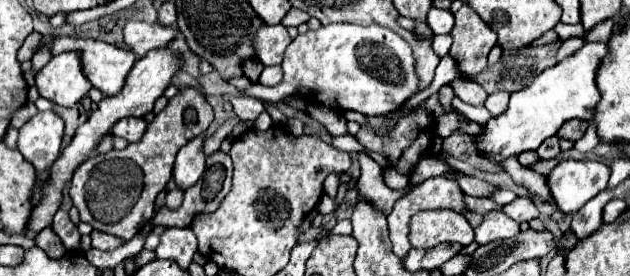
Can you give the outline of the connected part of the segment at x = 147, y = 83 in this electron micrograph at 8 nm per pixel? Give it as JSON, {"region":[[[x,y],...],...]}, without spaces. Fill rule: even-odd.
{"region":[[[165,47],[165,49],[155,49],[155,51],[149,51],[145,57],[137,59],[137,63],[133,65],[133,69],[129,71],[127,75],[127,81],[123,85],[123,89],[117,93],[117,95],[111,95],[111,97],[103,97],[99,107],[91,113],[91,117],[87,119],[87,123],[79,125],[75,135],[73,135],[73,141],[63,149],[63,153],[59,155],[59,159],[51,165],[49,169],[49,179],[47,183],[43,185],[41,189],[41,199],[39,203],[33,207],[29,219],[27,219],[27,227],[25,227],[25,233],[33,233],[37,235],[41,229],[49,227],[51,221],[53,221],[53,215],[55,211],[59,209],[61,205],[61,199],[63,199],[63,187],[71,181],[73,177],[73,171],[85,161],[91,157],[93,149],[99,145],[99,141],[111,133],[113,125],[123,119],[123,117],[145,117],[147,113],[153,111],[153,103],[157,101],[157,97],[163,95],[163,91],[167,89],[167,85],[171,85],[171,79],[173,75],[179,71],[181,67],[181,57],[177,51],[173,51],[171,47]]]}

